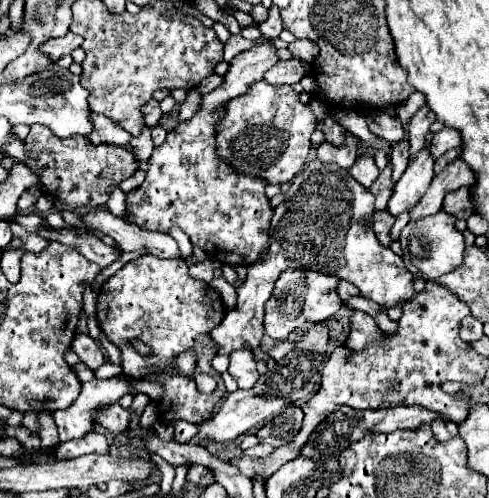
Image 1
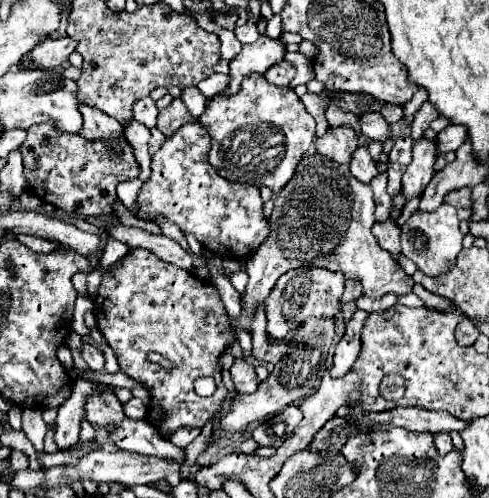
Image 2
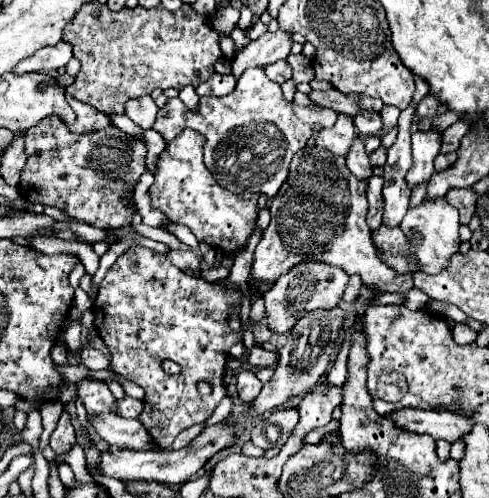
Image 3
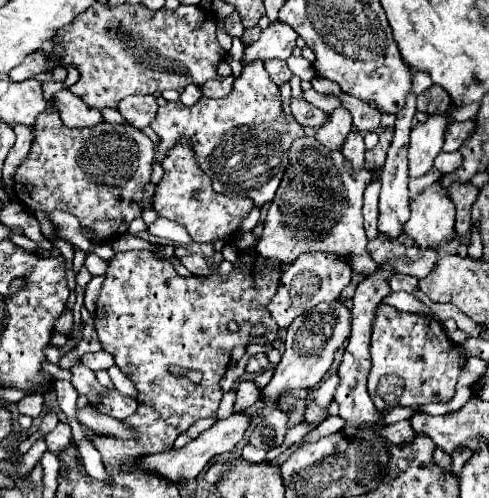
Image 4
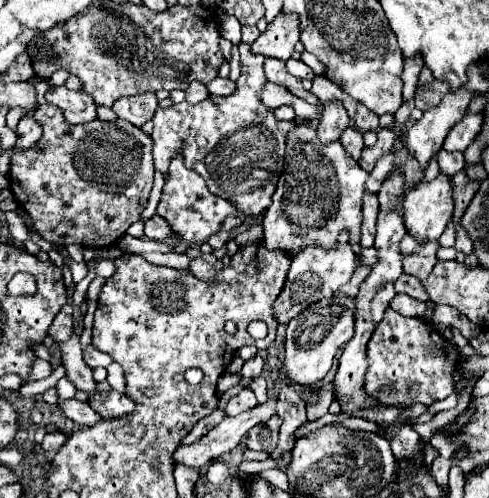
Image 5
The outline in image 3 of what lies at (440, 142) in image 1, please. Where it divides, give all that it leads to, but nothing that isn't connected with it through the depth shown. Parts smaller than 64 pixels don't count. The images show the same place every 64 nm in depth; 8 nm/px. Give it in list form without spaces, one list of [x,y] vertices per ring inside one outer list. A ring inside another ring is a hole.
[[[458,120],[456,124],[452,124],[450,128],[446,128],[442,132],[442,152],[448,154],[448,152],[456,152],[458,146],[460,146],[460,140],[464,138],[464,134],[468,132],[468,124],[464,124],[464,120]]]

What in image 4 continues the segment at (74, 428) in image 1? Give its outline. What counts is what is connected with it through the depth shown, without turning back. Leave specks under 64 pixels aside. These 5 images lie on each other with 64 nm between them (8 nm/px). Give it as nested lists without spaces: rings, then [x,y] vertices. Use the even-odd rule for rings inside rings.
[[[58,422],[58,426],[46,436],[46,444],[48,444],[48,450],[56,456],[60,456],[60,452],[66,452],[72,446],[70,426],[64,422]]]

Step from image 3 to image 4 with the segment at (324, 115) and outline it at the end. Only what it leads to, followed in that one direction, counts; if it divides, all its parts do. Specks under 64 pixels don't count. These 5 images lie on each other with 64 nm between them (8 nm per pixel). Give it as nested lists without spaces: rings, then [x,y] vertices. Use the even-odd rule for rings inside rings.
[[[292,98],[292,114],[306,128],[320,128],[322,124],[326,124],[330,120],[328,112],[308,104],[306,100],[296,100],[296,98]]]

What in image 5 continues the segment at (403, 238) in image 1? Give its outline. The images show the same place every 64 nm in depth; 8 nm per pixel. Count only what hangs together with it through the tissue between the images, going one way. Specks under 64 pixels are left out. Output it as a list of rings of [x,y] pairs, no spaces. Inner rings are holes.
[[[440,174],[432,182],[424,182],[404,200],[404,220],[406,230],[416,238],[416,242],[438,240],[452,220],[452,182],[448,176]]]

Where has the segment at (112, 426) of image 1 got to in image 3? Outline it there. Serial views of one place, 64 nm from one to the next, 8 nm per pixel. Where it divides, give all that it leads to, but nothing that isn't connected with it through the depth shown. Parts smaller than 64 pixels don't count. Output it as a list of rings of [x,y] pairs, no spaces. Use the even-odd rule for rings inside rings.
[[[84,380],[78,382],[76,386],[80,386],[80,400],[84,402],[88,416],[116,414],[116,398],[112,396],[112,392],[104,382]]]

